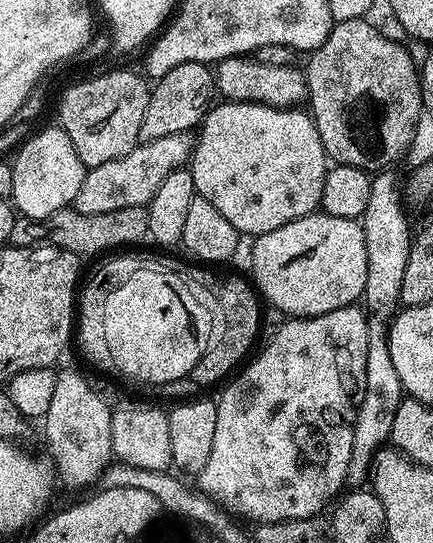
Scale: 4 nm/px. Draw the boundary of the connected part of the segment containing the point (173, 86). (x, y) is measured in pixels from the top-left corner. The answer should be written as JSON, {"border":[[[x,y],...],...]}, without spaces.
{"border":[[[187,61],[166,71],[166,75],[155,78],[151,86],[150,103],[146,103],[146,116],[142,118],[140,140],[153,141],[163,139],[165,135],[195,130],[213,104],[215,93],[216,79],[213,70],[205,62]]]}

